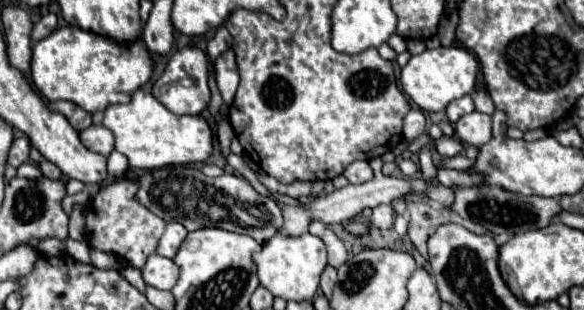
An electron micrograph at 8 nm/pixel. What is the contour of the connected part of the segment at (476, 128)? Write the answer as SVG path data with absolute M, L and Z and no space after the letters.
M470 112L454 124L454 130L456 130L458 140L480 148L492 138L492 120L488 114Z

